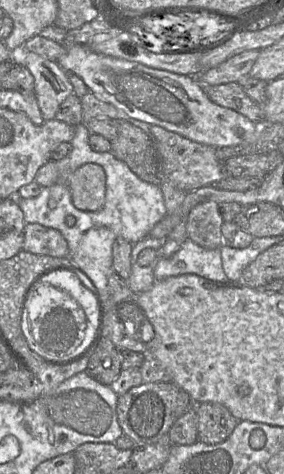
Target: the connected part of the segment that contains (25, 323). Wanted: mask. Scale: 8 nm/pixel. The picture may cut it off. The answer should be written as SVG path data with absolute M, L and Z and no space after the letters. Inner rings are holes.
M34 282L26 294L21 329L31 349L52 361L75 358L92 343L95 332L82 307L68 292L43 282Z

